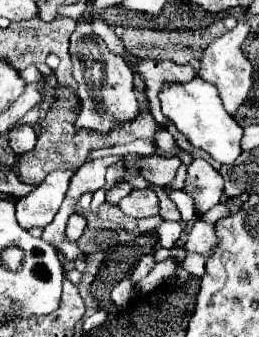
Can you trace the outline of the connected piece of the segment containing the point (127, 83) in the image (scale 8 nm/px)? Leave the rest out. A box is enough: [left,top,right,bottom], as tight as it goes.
[70,22,138,132]

